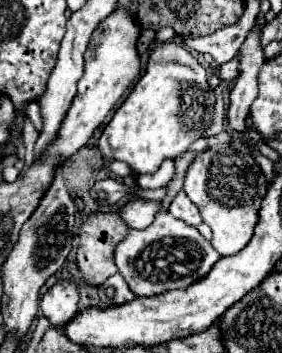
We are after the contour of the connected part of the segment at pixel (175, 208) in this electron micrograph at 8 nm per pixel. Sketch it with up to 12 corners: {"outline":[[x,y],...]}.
{"outline":[[178,192],[168,210],[188,226],[200,226],[196,204]]}

